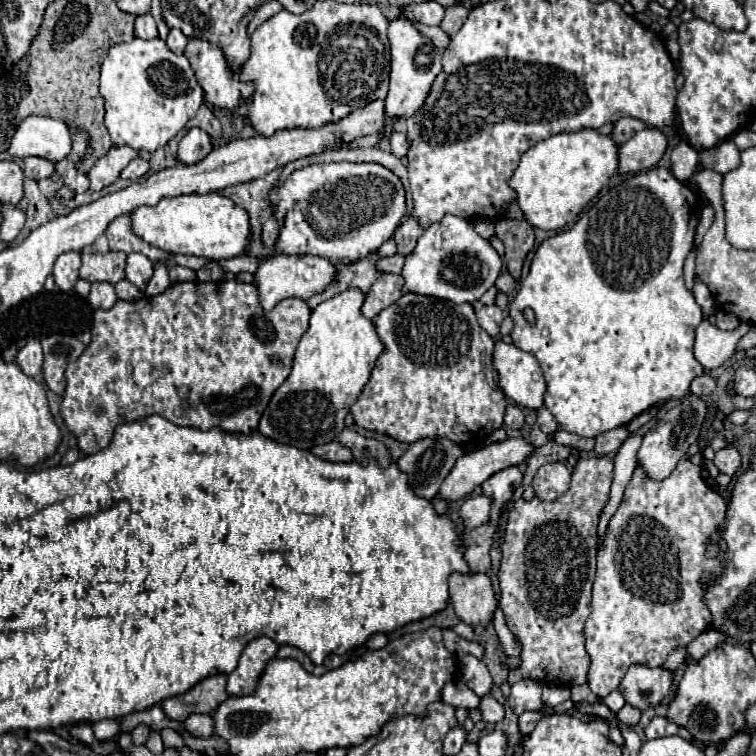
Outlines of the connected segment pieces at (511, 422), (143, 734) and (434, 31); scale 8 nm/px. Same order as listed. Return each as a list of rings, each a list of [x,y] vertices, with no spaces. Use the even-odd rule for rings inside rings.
[[[509,404],[507,410],[505,410],[505,426],[519,430],[523,426],[523,422],[525,422],[525,418],[523,418],[521,408],[515,406],[515,404]]]
[[[145,724],[137,726],[137,728],[135,728],[135,734],[131,732],[131,744],[133,744],[133,746],[145,744],[147,738],[149,738],[149,726],[145,726]]]
[[[415,22],[415,26],[419,28],[419,32],[423,32],[425,36],[429,36],[439,50],[445,50],[447,44],[450,43],[450,37],[439,26],[425,26],[425,24],[419,24],[419,22]]]

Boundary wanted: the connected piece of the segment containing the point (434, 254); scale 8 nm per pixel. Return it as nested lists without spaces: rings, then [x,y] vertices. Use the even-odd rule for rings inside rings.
[[[447,214],[437,224],[431,224],[419,238],[415,250],[405,258],[401,276],[405,280],[403,292],[421,296],[435,296],[455,304],[479,300],[501,272],[501,258],[489,240],[481,238],[469,220]],[[481,264],[487,266],[487,276],[481,274]]]

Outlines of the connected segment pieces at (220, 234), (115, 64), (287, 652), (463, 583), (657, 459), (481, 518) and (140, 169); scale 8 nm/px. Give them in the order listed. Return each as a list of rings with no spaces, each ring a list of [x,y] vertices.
[[[219,192],[205,196],[181,194],[175,198],[163,198],[157,206],[141,206],[133,210],[131,218],[137,236],[171,254],[189,254],[207,260],[229,260],[241,256],[251,240],[247,210]]]
[[[161,38],[121,42],[111,46],[101,66],[101,96],[105,98],[105,126],[113,146],[153,152],[165,146],[203,104],[203,90],[185,56],[173,54]]]
[[[279,646],[277,658],[295,658],[307,672],[313,672],[313,668],[315,668],[315,664],[309,660],[309,656],[305,656],[305,652],[301,652],[299,648],[293,648],[293,646]]]
[[[453,572],[449,576],[449,602],[455,608],[455,614],[465,624],[485,626],[493,618],[497,608],[495,592],[487,574],[461,574]]]
[[[687,396],[679,402],[675,402],[669,410],[661,412],[655,426],[649,428],[649,432],[643,436],[643,444],[637,452],[637,464],[651,480],[663,480],[667,478],[679,460],[687,458],[687,448],[697,442],[701,424],[707,414],[707,404],[701,398]]]
[[[481,494],[477,498],[467,498],[463,502],[463,506],[459,508],[459,518],[463,520],[465,528],[477,528],[489,522],[489,510],[491,510],[491,498]]]
[[[135,158],[133,162],[127,164],[127,168],[121,172],[121,178],[129,178],[129,180],[139,180],[141,176],[145,176],[149,170],[149,162],[143,158]]]

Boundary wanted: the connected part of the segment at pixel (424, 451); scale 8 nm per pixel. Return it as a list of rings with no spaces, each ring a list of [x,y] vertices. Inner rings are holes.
[[[423,438],[409,446],[409,450],[397,460],[397,466],[407,474],[413,492],[431,500],[457,458],[463,454],[463,448],[447,438]]]

